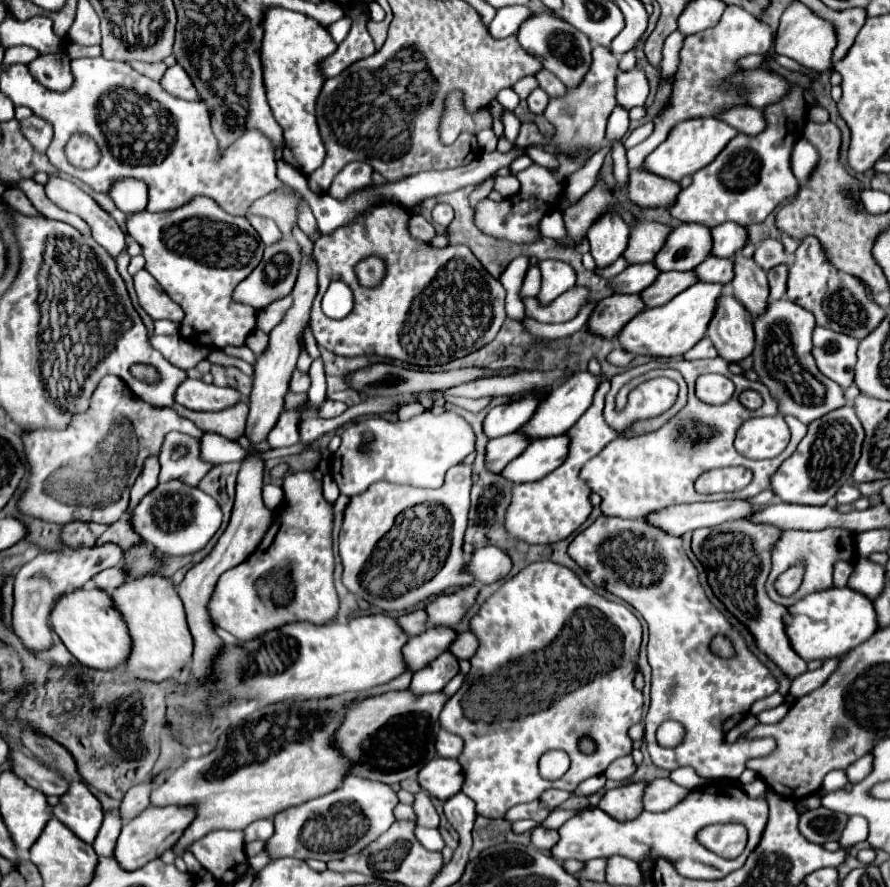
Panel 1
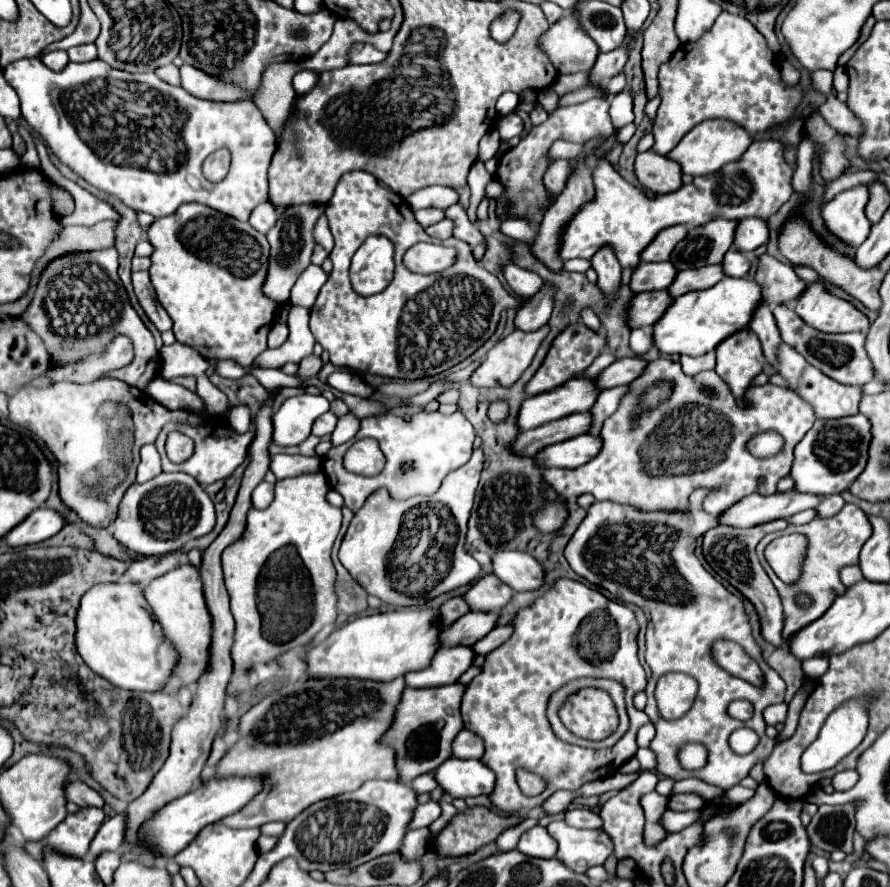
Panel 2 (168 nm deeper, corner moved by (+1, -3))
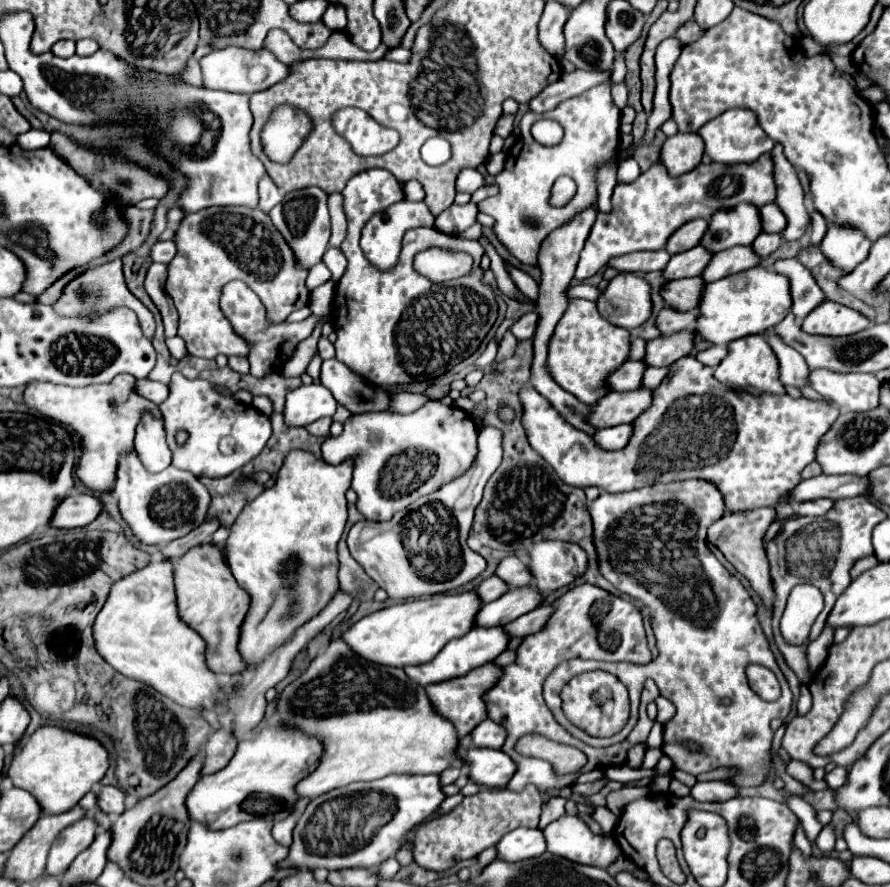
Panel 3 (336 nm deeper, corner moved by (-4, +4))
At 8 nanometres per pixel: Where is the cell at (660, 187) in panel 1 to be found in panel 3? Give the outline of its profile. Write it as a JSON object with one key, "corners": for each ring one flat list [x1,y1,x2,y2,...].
{"corners":[[676,133,674,137,668,137,660,159,668,167,670,175,682,175,686,171,692,171,704,155,704,141,698,133]]}

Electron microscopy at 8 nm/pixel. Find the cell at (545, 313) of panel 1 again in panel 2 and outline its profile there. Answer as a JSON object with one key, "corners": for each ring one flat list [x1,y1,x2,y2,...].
{"corners":[[549,324,535,330,523,332,515,328,507,338,499,340,481,366,473,372,471,382,475,386,511,386,513,380,531,364,543,338,549,334]]}

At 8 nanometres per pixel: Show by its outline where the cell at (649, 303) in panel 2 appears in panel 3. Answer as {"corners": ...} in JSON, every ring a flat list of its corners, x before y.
{"corners":[[692,277,692,279,676,279,664,285,662,297,664,301,678,309,678,311,692,311,698,307,702,291,706,283,702,277]]}

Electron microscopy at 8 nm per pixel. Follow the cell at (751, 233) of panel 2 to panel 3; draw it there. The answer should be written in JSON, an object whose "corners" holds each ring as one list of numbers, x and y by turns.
{"corners":[[768,203,760,209,762,217,764,217,764,231,766,233,780,233,786,227,786,217,780,211,780,207,776,203]]}

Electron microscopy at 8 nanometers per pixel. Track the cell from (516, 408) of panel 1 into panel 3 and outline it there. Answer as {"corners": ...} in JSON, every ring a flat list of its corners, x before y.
{"corners":[[628,361,624,367,620,367,616,373,612,373,612,377,608,379,608,385,612,385,612,391,638,389,642,385,642,375,644,375,646,367,648,365,644,361]]}

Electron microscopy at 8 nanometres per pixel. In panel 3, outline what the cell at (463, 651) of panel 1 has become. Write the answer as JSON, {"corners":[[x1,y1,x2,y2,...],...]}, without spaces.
{"corners":[[538,607,536,611,508,623,504,629,508,629,508,633,512,633,512,637,534,635,534,633,538,633,538,631,542,631,546,627,552,613,554,613,554,607]]}

